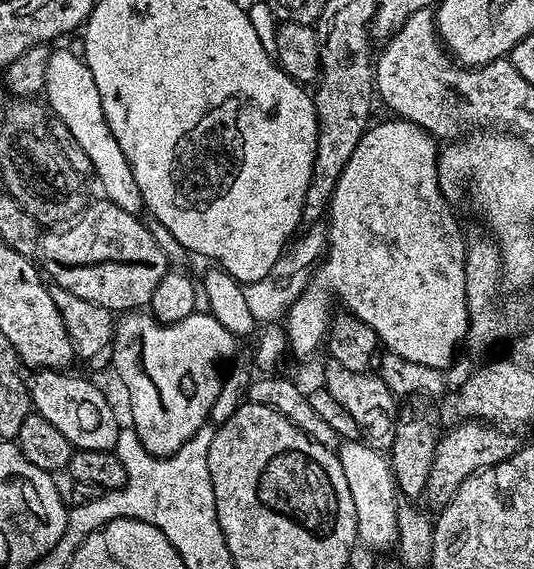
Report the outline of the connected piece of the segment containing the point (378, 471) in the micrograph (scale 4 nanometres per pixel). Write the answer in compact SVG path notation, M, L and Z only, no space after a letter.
M355 439L342 440L335 452L353 496L353 505L357 512L358 540L375 549L389 546L392 548L398 542L396 507L399 490L388 458L362 440Z

